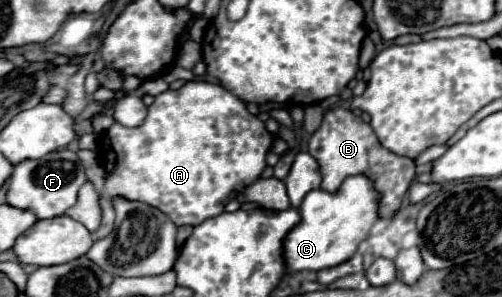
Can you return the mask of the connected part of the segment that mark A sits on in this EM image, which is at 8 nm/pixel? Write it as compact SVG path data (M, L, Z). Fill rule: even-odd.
M192 80L192 82L186 82L180 90L166 90L166 92L162 92L162 94L158 94L158 96L154 98L154 102L148 106L148 116L146 116L144 124L140 124L140 126L136 126L136 128L126 128L126 126L114 122L114 124L106 130L106 134L104 134L102 140L100 140L100 148L98 148L98 158L100 158L100 162L104 164L104 170L106 170L106 184L104 184L104 190L106 190L106 194L112 196L112 198L120 196L120 198L130 200L130 202L136 202L136 200L138 200L138 202L144 202L144 204L148 204L148 206L158 208L158 210L164 212L176 226L184 226L184 224L188 224L188 226L200 226L204 220L220 216L220 214L224 212L224 206L226 206L226 202L228 202L230 198L236 198L240 192L244 192L244 188L248 188L250 184L254 184L254 182L260 178L260 174L262 174L264 168L266 168L266 156L268 156L268 152L272 150L272 144L274 144L276 138L278 138L278 134L270 134L270 132L266 130L264 122L258 120L254 114L250 114L250 112L246 110L244 100L240 100L238 96L234 96L232 92L228 92L224 86L220 86L218 82L210 82L210 80Z

